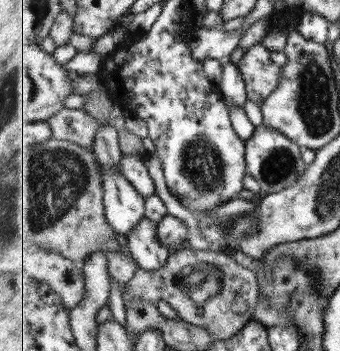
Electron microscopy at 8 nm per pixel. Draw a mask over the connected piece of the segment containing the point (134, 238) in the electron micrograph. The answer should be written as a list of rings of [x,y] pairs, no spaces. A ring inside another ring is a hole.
[[[143,218],[139,226],[127,237],[127,248],[138,261],[140,268],[160,271],[168,263],[172,250],[166,248],[157,237],[157,224]]]

